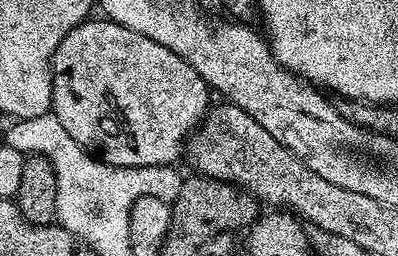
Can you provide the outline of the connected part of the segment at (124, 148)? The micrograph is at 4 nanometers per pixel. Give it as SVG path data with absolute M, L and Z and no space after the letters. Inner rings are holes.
M87 19L68 31L54 53L53 116L68 127L79 143L109 165L174 165L181 153L183 156L184 142L211 112L211 87L175 50L109 19L94 20Z

